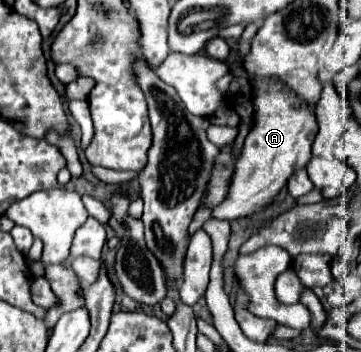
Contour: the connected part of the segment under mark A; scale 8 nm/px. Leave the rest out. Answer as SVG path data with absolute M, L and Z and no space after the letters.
M261 76L251 78L257 84L255 92L255 126L245 138L243 152L235 164L235 172L229 182L225 202L213 208L213 218L217 220L237 220L249 218L265 210L273 198L287 184L291 174L305 168L311 160L311 144L317 136L317 120L313 110L295 110L299 96L291 92L279 80L267 80Z

